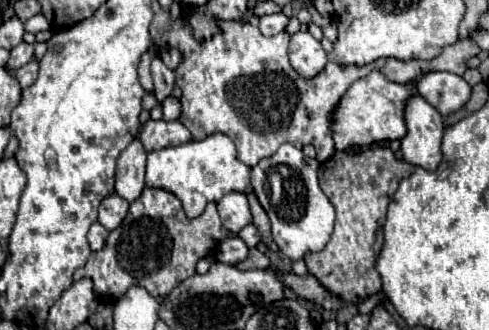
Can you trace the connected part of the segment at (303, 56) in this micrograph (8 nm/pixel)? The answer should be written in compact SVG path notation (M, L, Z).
M298 31L296 35L290 37L288 57L290 57L290 65L296 69L296 73L306 79L318 75L328 61L326 51L322 49L322 43L318 39L314 39L308 31L306 33Z

